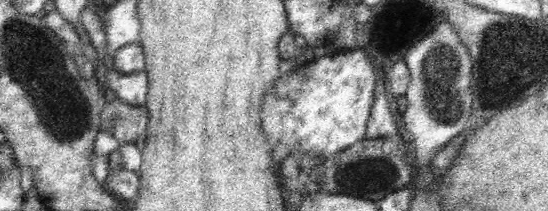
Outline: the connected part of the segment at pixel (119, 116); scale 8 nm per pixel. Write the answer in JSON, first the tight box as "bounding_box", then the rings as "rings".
{"bounding_box":[100,97,149,143],"rings":[[[115,97],[102,108],[100,132],[111,135],[119,143],[135,143],[141,135],[146,135],[149,115],[146,105],[133,106]]]}

